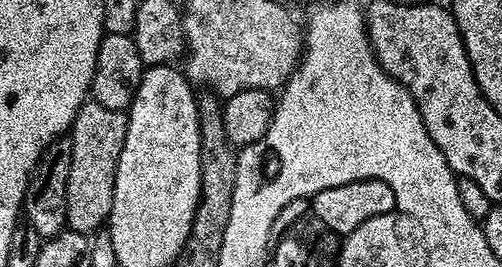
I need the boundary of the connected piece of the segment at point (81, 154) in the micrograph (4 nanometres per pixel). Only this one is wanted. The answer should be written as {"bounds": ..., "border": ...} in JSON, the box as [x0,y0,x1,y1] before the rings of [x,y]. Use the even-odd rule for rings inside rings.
{"bounds":[66,99,128,235],"border":[[[91,99],[84,102],[70,130],[72,154],[70,179],[66,183],[67,228],[85,235],[105,228],[114,203],[114,183],[118,175],[118,159],[126,143],[128,114],[123,109],[102,107]]]}

